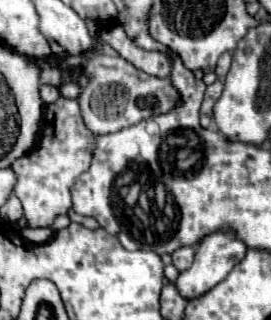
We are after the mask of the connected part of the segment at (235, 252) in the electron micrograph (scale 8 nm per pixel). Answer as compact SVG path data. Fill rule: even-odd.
M215 232L197 244L195 262L191 264L191 268L187 268L185 272L179 274L179 278L175 280L175 286L185 300L195 300L195 298L203 296L205 292L209 292L215 284L219 284L231 272L231 268L235 264L239 264L243 258L245 258L243 242L239 242L231 232Z

